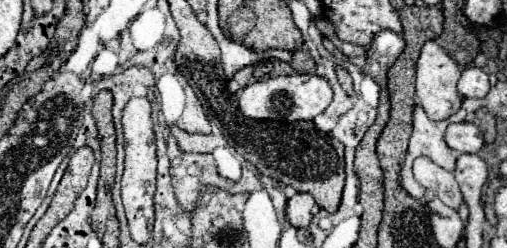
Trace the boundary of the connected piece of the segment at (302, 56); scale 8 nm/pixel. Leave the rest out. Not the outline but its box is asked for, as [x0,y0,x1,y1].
[292,48,316,74]

